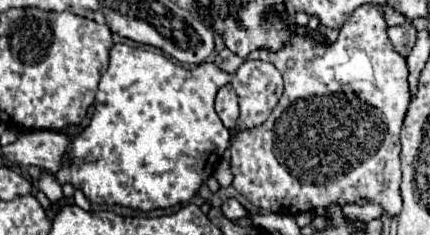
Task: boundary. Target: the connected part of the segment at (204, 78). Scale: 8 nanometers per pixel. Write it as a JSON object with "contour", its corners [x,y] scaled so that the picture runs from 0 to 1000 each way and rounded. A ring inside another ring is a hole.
{"contour":[[[265,187],[256,213],[256,281],[228,357],[219,494],[205,545],[172,587],[181,706],[172,706],[172,723],[144,723],[144,740],[130,740],[135,774],[163,774],[172,800],[186,800],[219,868],[279,868],[330,902],[433,868],[460,817],[470,774],[493,749],[493,715],[535,621],[535,553],[516,536],[498,477],[502,391],[526,349],[540,349],[553,417],[563,426],[563,502],[553,519],[558,553],[605,536],[656,409],[656,323],[628,264],[572,255],[553,289],[553,315],[535,323],[502,289],[498,264],[465,272],[451,298],[428,298],[423,281],[395,264],[381,230],[307,204],[293,187]],[[200,672],[228,672],[228,689],[219,689],[219,706],[200,706]]]}

